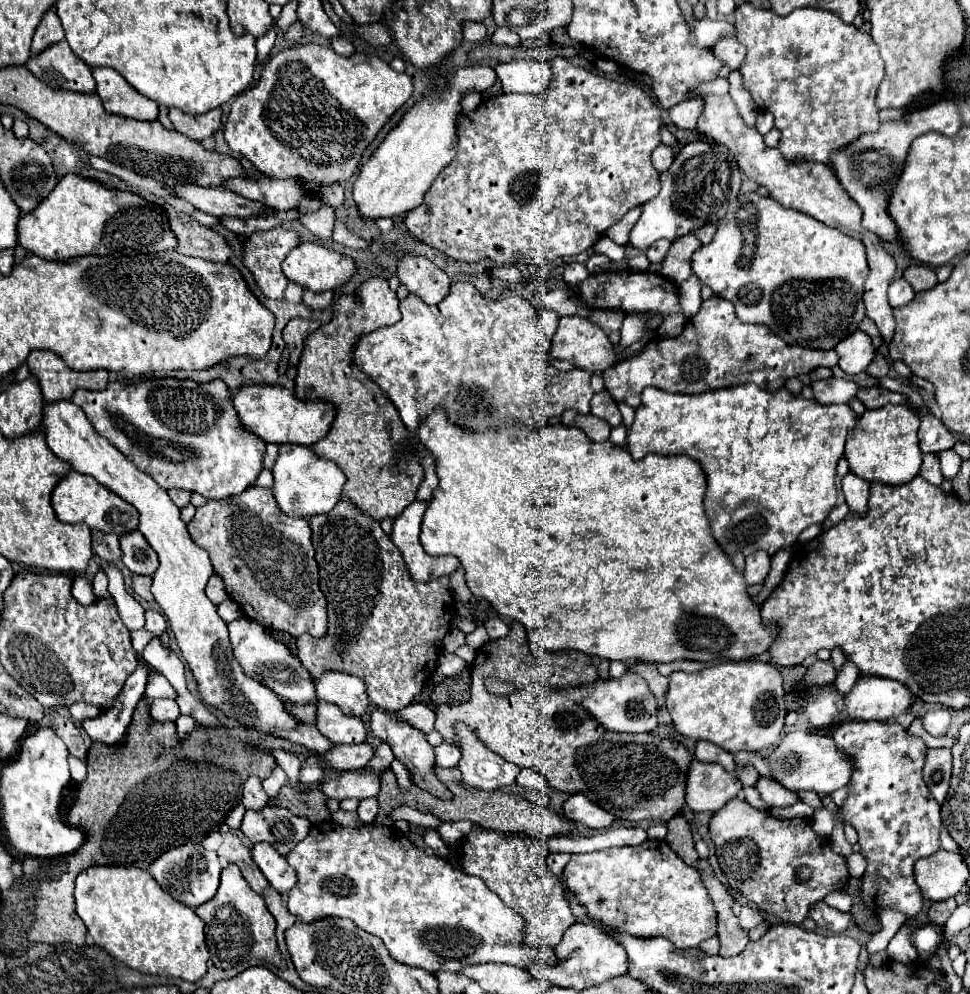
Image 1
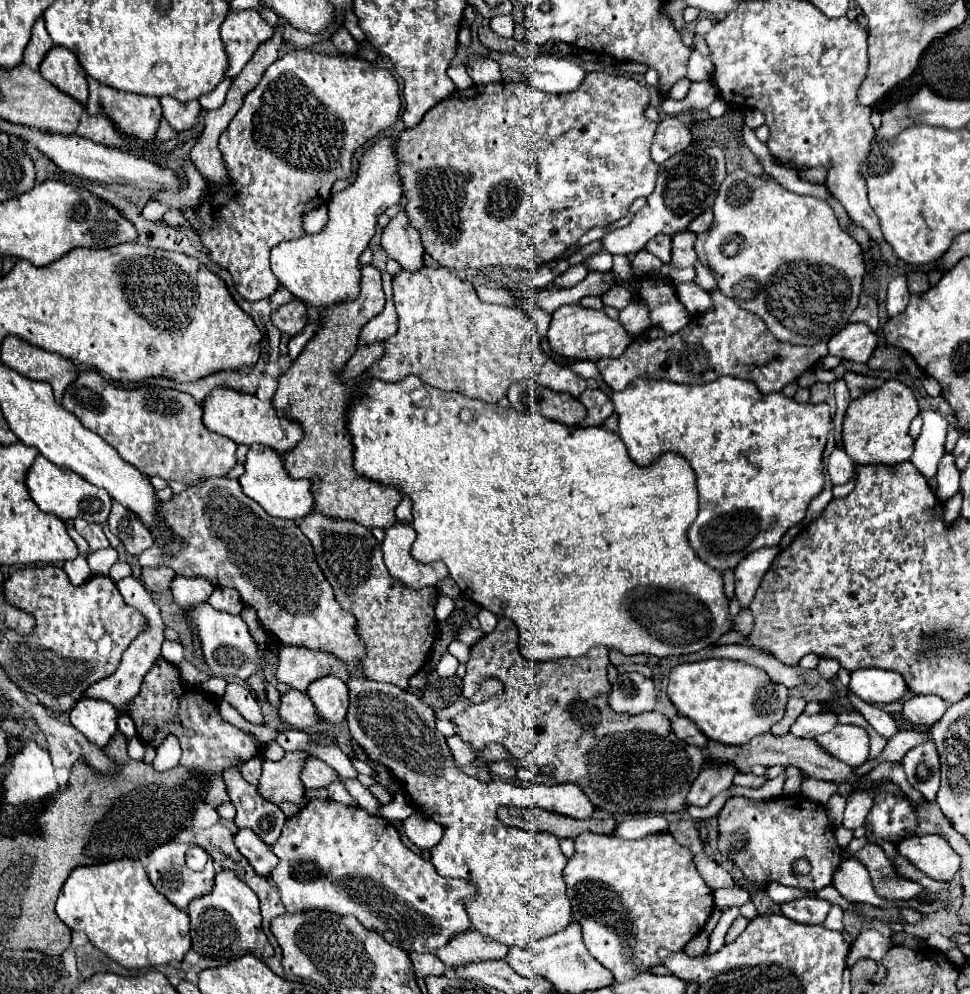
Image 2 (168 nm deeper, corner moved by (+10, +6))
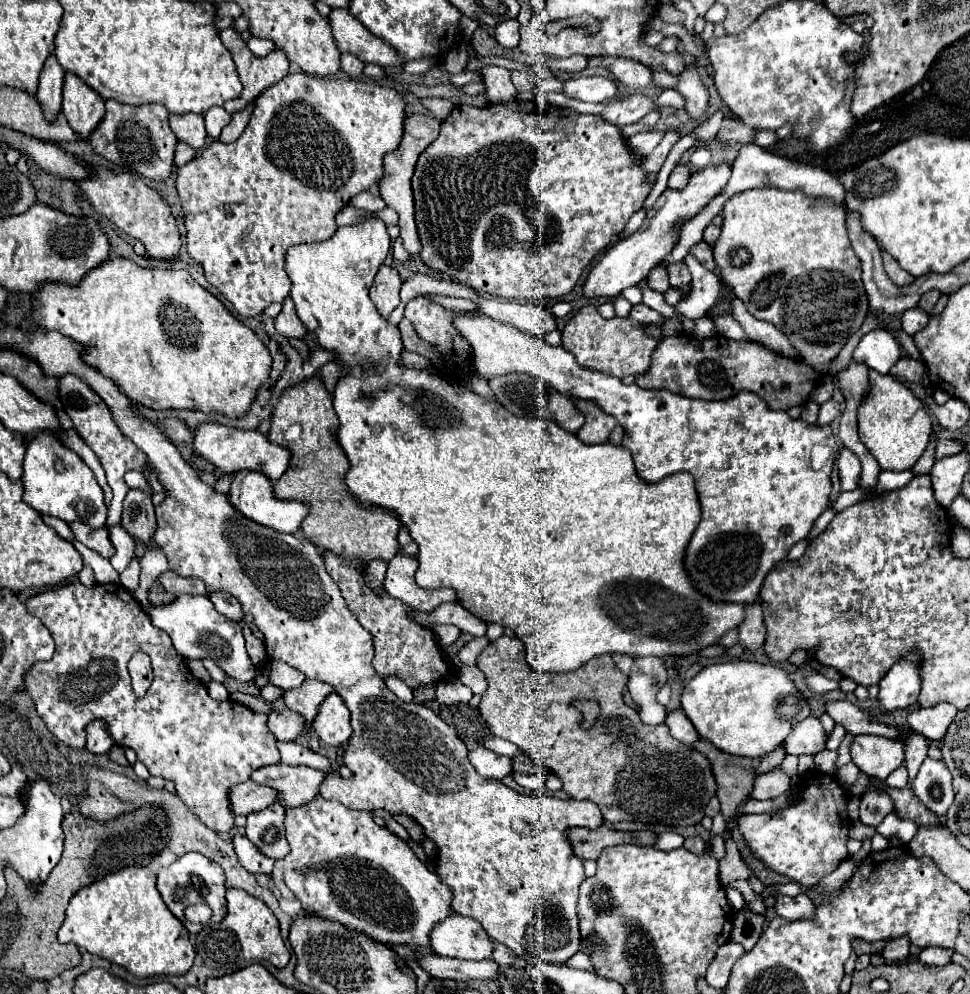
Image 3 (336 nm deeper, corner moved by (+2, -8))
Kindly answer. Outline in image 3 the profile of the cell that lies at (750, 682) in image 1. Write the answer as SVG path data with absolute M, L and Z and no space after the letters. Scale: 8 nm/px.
M730 660L704 666L682 690L682 710L700 738L736 756L760 758L776 750L794 724L810 716L808 700L798 692L788 672L776 664Z

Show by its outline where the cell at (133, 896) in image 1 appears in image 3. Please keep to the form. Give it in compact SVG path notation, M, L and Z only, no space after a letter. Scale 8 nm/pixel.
M130 866L118 872L112 872L102 880L80 888L68 904L64 924L58 932L58 940L62 944L72 942L88 950L90 954L116 962L118 966L124 966L128 972L132 972L138 978L156 976L156 974L168 974L168 976L186 974L196 956L194 946L188 940L188 932L184 932L184 926L180 924L180 920L176 920L160 900L160 894L156 890L156 874L152 874L144 866Z

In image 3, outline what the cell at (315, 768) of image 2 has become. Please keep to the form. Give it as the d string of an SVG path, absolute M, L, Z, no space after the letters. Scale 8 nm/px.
M280 762L254 770L250 780L276 790L276 800L280 800L284 808L296 808L318 794L324 772L310 766L286 766Z

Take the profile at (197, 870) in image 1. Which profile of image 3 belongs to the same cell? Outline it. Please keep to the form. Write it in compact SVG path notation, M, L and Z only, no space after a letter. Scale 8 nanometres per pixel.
M188 852L188 854L184 854L184 856L180 856L170 868L162 868L162 870L158 872L158 892L160 892L162 900L164 900L164 904L168 906L168 910L184 924L184 928L186 928L190 934L198 934L198 932L204 928L204 924L188 922L186 916L184 916L186 906L200 904L200 902L208 904L208 906L212 908L212 918L210 918L212 924L220 922L220 920L226 916L224 870L222 870L216 862L204 858L204 856L196 854L196 852Z

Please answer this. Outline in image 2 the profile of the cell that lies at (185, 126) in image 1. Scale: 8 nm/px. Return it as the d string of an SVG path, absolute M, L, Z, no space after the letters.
M160 98L162 104L162 112L164 118L170 122L170 126L176 132L184 132L184 130L192 130L202 114L202 106L200 102L176 102L176 98Z

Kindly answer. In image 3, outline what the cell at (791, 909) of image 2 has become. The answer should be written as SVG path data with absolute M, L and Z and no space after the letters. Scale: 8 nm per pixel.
M800 894L796 898L790 898L790 896L776 896L776 914L786 918L786 920L808 920L814 912L814 904L808 896Z

